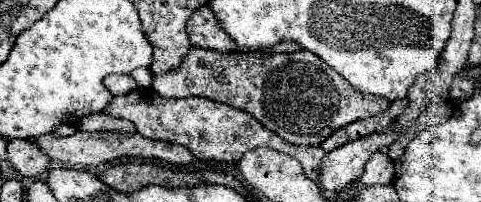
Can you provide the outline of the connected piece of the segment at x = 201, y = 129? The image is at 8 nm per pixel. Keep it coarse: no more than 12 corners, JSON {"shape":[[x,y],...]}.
{"shape":[[153,89],[117,95],[105,113],[199,161],[237,163],[269,147],[317,181],[321,147],[281,141],[249,113]]}

